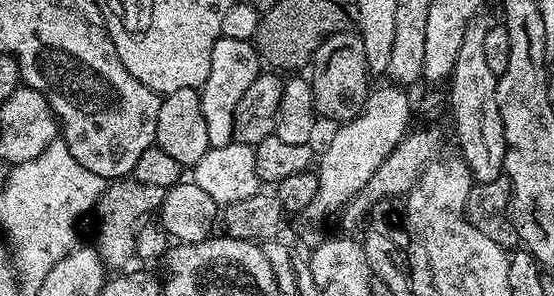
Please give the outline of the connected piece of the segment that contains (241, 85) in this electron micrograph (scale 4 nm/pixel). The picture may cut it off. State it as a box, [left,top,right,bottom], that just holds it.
[199,37,263,147]

